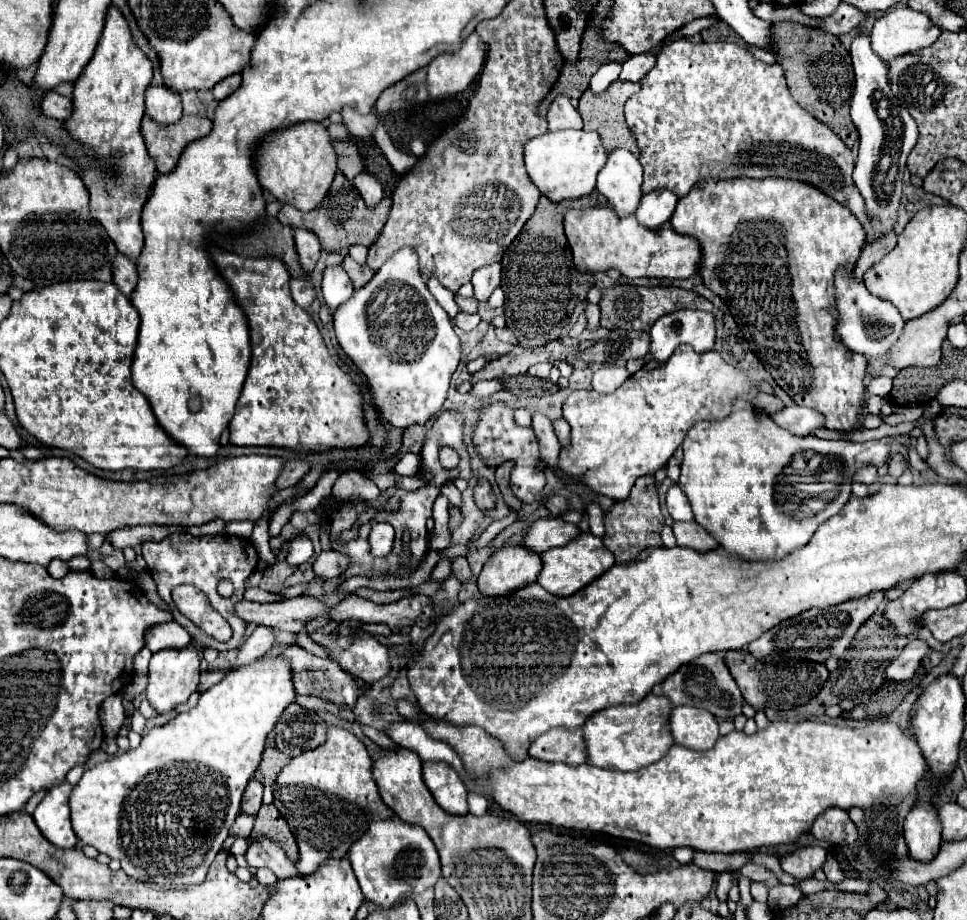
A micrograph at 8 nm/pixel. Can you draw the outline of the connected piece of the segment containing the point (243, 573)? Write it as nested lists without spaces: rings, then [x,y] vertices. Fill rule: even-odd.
[[[172,534],[170,538],[166,538],[166,542],[160,542],[160,544],[146,542],[146,544],[142,544],[142,558],[146,560],[148,572],[156,582],[160,598],[168,604],[173,619],[186,628],[196,647],[200,649],[211,647],[214,650],[218,650],[218,652],[240,648],[248,624],[240,616],[236,616],[236,604],[244,598],[244,590],[246,590],[244,584],[246,584],[246,580],[250,578],[250,574],[254,572],[254,568],[258,564],[258,554],[256,554],[256,550],[254,550],[254,546],[252,546],[252,542],[248,538],[226,536],[226,534],[222,534],[222,536],[192,536],[192,534],[184,534],[184,538],[182,538],[182,534]],[[220,578],[232,580],[234,590],[236,590],[232,598],[222,598],[220,594],[216,594],[216,584],[218,584]],[[180,584],[192,584],[192,586],[196,586],[196,588],[200,588],[202,592],[208,594],[210,604],[228,620],[228,624],[234,630],[230,642],[222,644],[222,642],[202,636],[202,634],[198,633],[197,626],[192,621],[186,620],[178,612],[174,602],[172,602],[172,598],[170,598],[170,592],[172,592],[174,586],[180,586]]]

